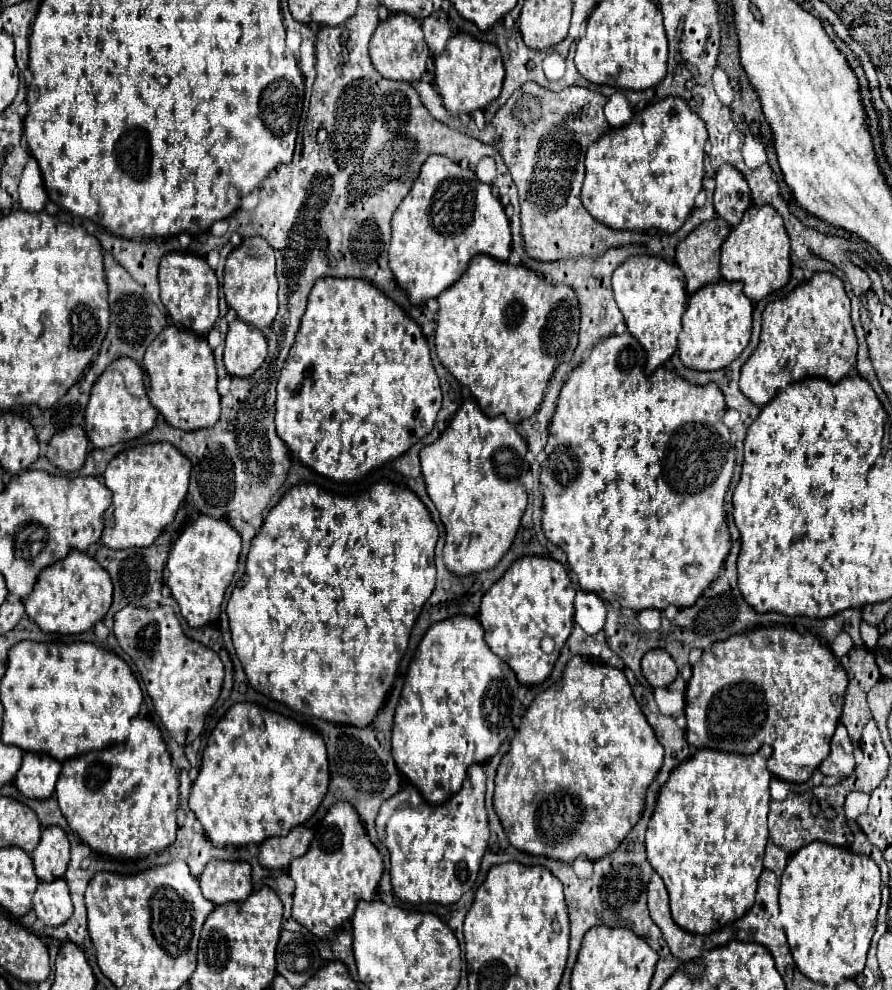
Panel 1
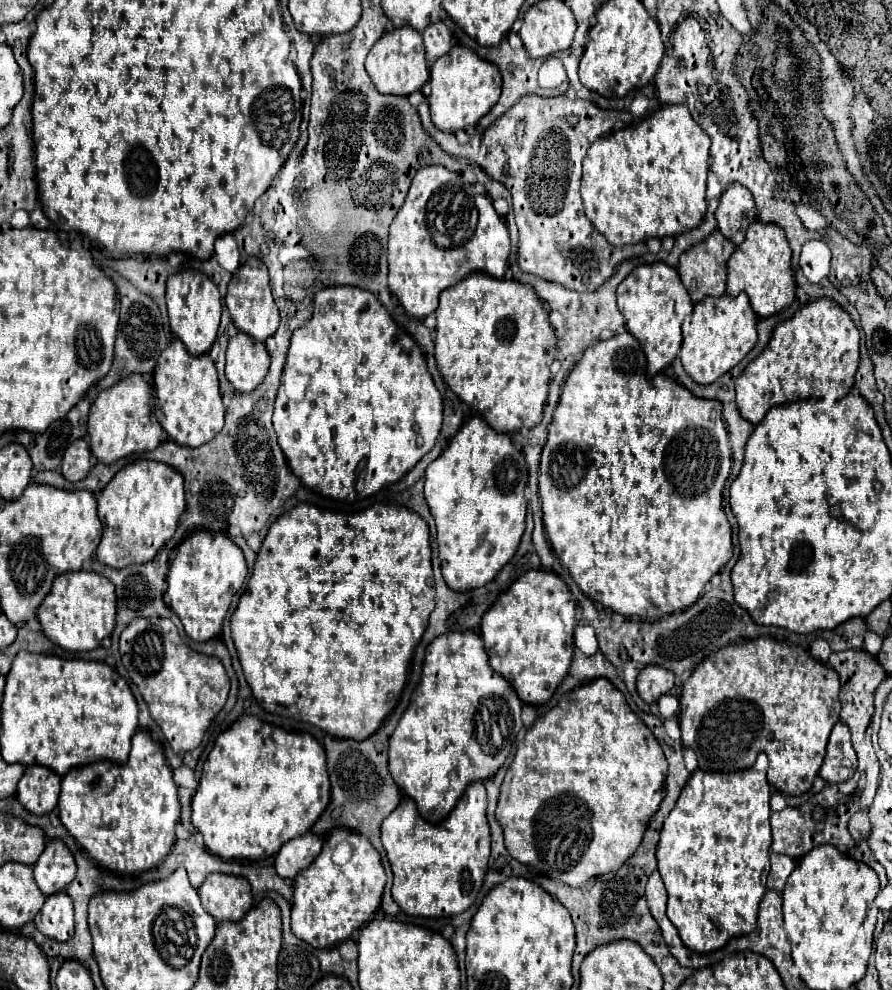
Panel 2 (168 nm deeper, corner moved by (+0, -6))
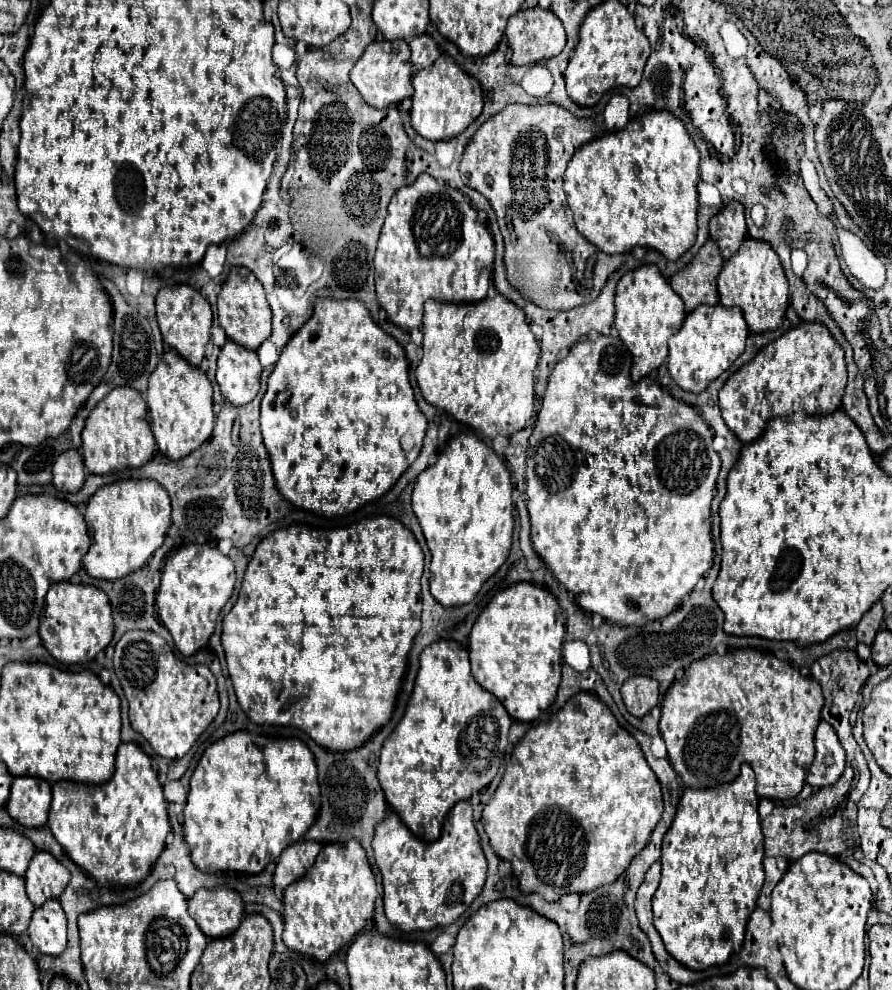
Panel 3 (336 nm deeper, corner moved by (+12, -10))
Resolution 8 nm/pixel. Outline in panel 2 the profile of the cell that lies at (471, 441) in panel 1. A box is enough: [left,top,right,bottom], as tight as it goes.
[425,417,527,591]

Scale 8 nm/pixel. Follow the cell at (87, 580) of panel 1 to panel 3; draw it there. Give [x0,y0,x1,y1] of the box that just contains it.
[39,583,113,663]

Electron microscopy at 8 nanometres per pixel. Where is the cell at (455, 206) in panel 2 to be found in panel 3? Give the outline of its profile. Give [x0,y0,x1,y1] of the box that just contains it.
[375,175,495,329]

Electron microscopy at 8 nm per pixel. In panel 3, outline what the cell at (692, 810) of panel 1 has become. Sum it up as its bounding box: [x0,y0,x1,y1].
[653,765,765,971]

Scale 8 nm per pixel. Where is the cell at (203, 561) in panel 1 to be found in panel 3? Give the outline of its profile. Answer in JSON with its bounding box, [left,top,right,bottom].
[157,545,235,657]

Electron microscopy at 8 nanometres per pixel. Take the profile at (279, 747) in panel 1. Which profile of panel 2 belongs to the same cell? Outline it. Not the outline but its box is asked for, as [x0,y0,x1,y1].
[191,715,329,859]

